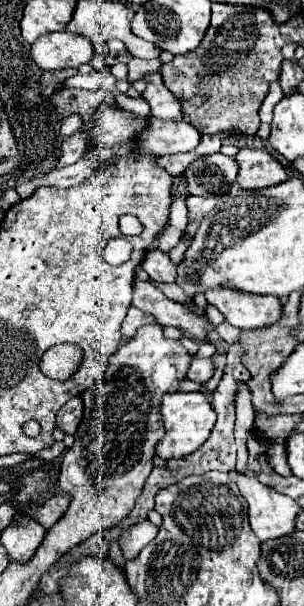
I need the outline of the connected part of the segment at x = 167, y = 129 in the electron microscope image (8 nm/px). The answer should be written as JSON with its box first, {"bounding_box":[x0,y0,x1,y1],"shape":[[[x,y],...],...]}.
{"bounding_box":[139,118,201,156],"shape":[[[149,118],[149,128],[139,134],[139,152],[165,156],[177,152],[191,152],[199,144],[201,134],[183,122],[161,122]]]}

